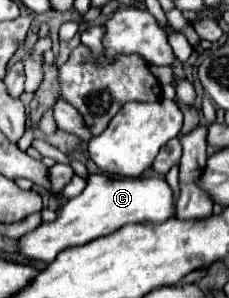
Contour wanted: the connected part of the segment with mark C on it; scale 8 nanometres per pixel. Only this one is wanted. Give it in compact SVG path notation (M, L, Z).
M88 174L84 192L68 200L54 222L42 222L36 230L20 238L18 252L34 262L48 264L60 250L84 246L100 236L112 234L124 224L164 222L174 216L174 192L164 178L114 178L108 174Z

